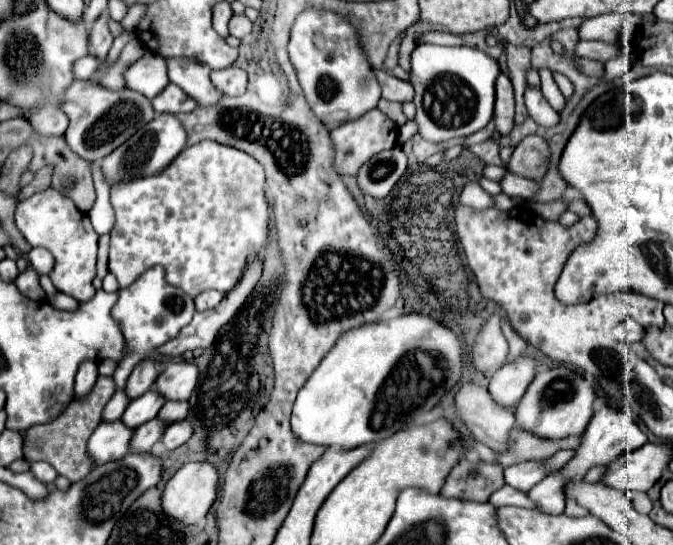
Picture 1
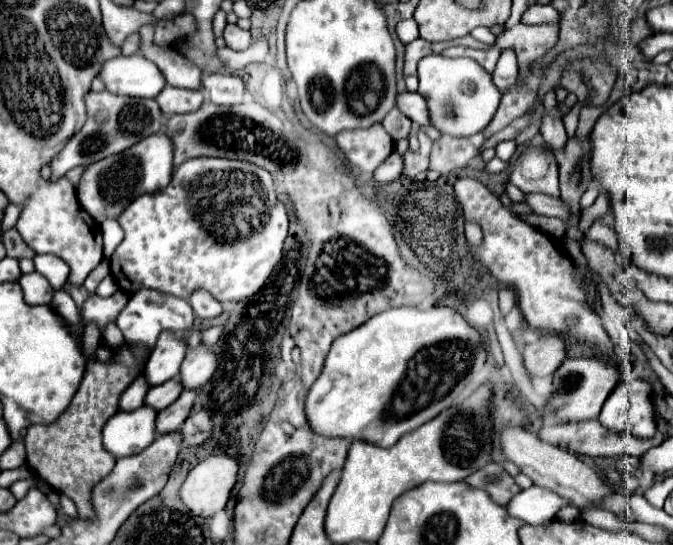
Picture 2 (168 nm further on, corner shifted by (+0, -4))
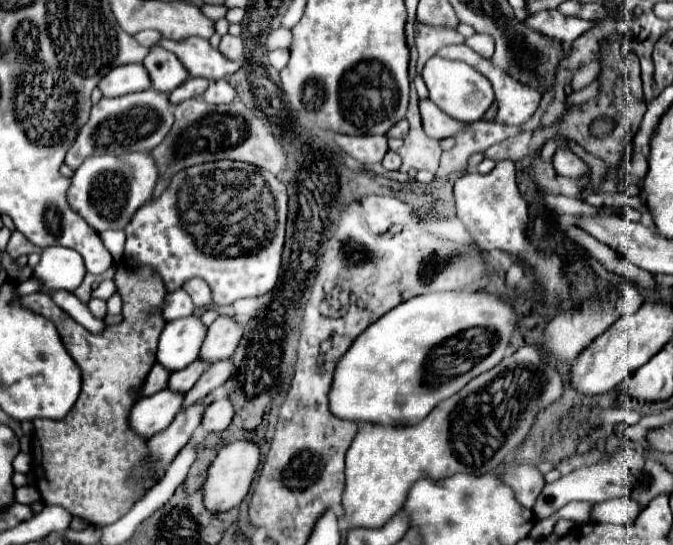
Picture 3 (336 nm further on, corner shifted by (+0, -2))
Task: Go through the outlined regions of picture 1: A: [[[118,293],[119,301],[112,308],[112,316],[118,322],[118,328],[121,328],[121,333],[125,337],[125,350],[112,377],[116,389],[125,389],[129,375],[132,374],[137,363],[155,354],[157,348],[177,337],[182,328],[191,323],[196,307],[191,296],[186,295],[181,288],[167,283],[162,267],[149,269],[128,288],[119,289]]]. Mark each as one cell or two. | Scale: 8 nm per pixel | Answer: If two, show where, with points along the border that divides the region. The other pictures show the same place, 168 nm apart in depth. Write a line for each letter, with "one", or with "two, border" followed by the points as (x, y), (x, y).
A: one

